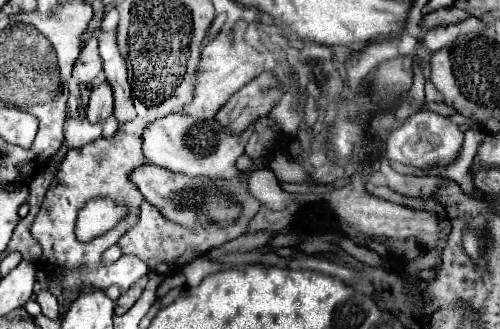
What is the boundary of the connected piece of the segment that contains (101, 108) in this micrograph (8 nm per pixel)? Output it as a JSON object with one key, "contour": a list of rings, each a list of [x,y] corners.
{"contour":[[[102,82],[100,86],[96,86],[92,90],[92,96],[90,96],[90,104],[86,108],[86,118],[96,124],[96,122],[104,122],[110,114],[112,114],[112,104],[114,104],[114,98],[112,98],[112,88]]]}

